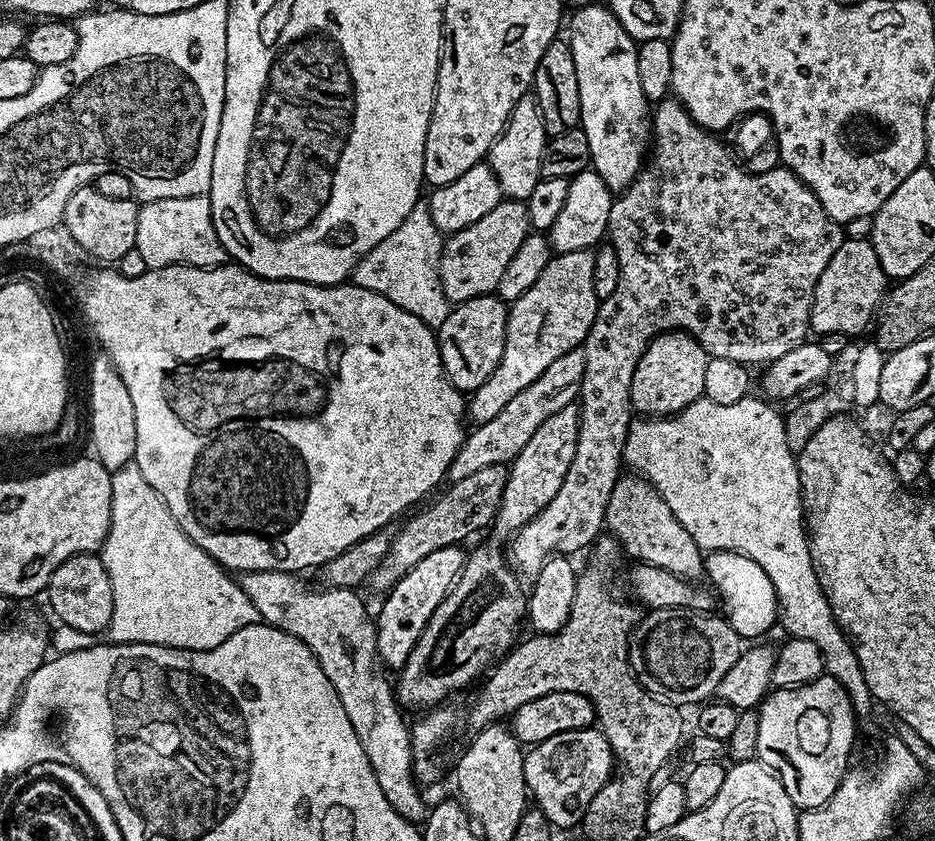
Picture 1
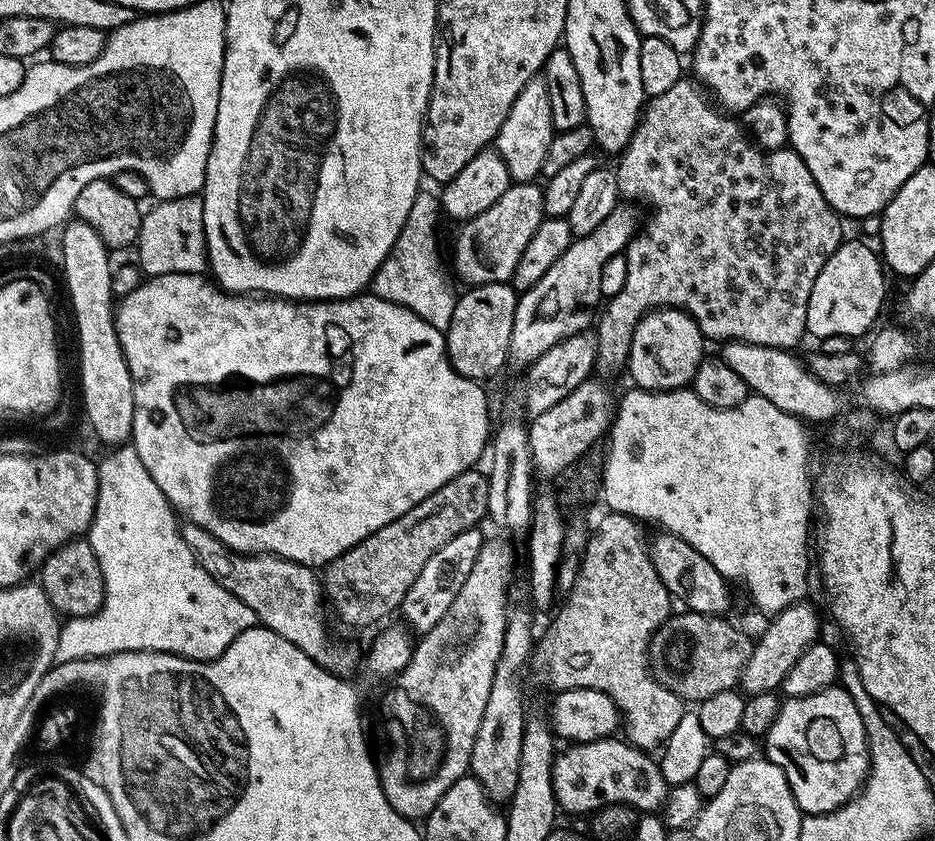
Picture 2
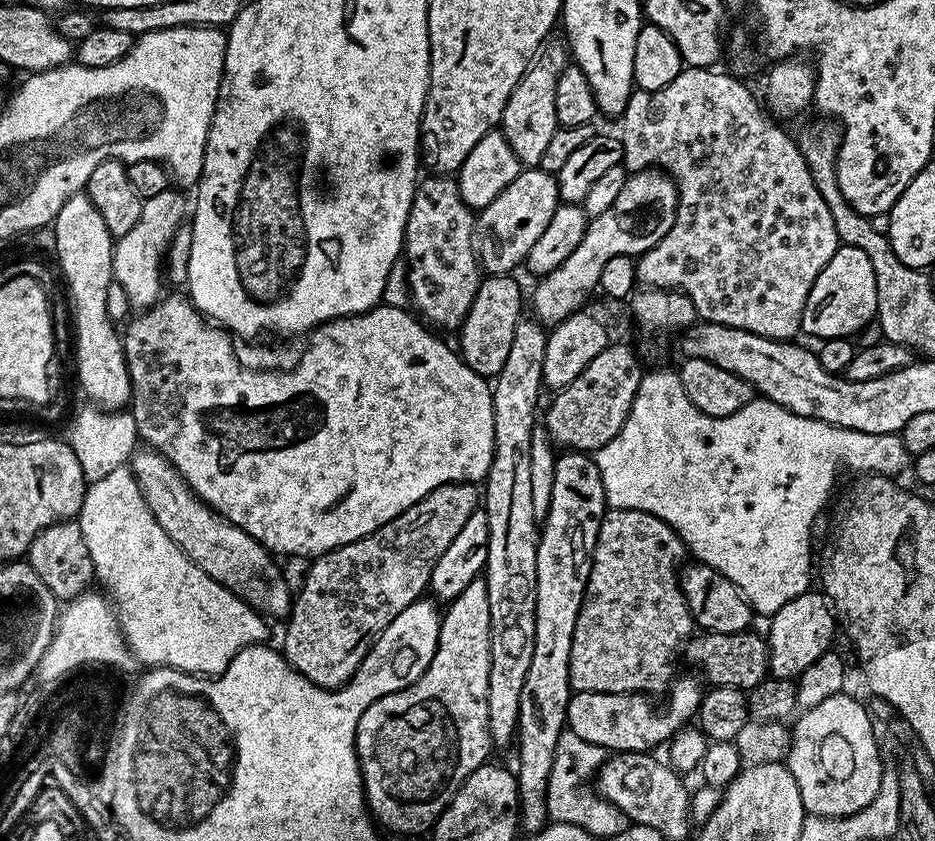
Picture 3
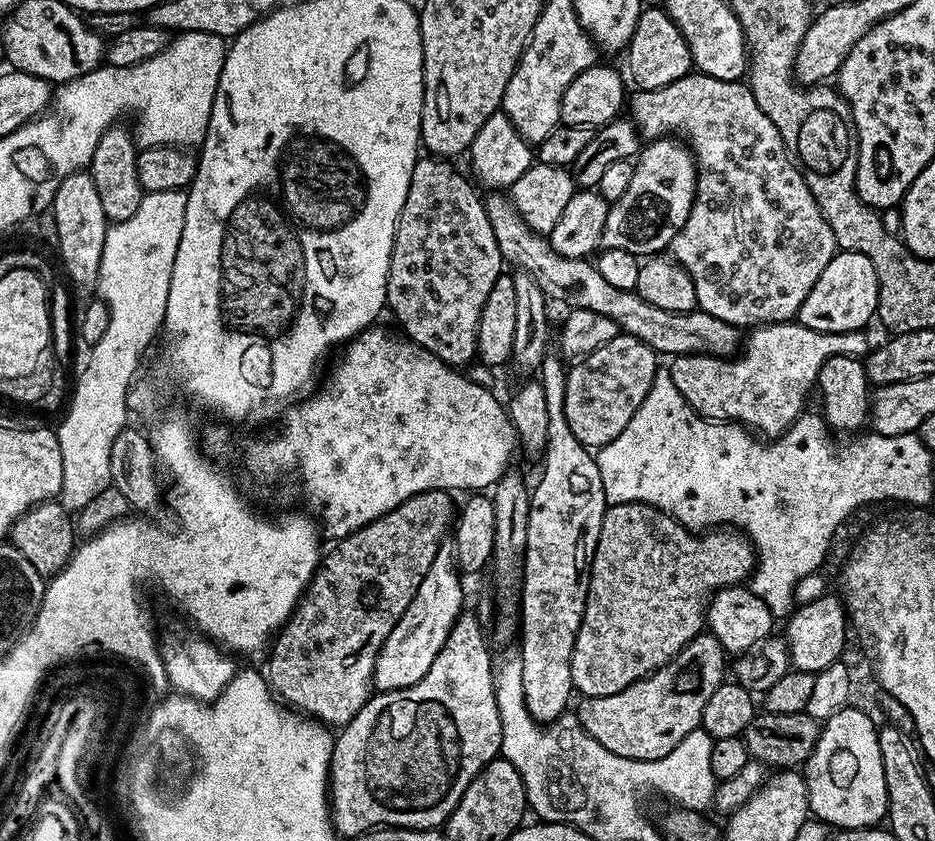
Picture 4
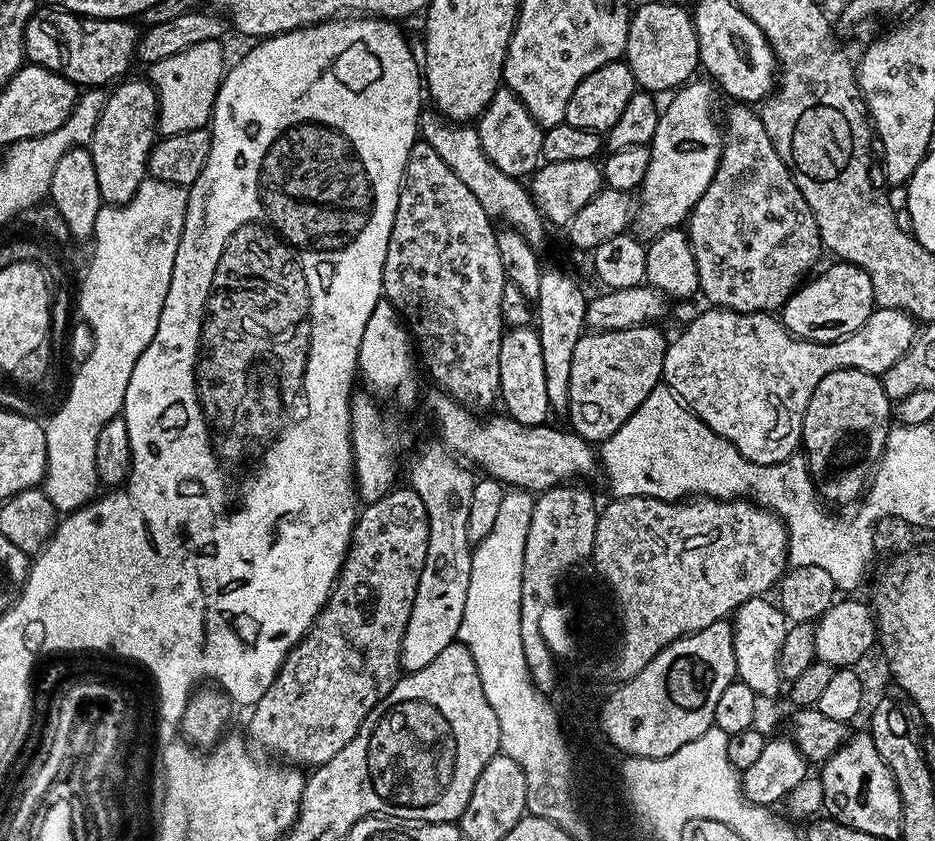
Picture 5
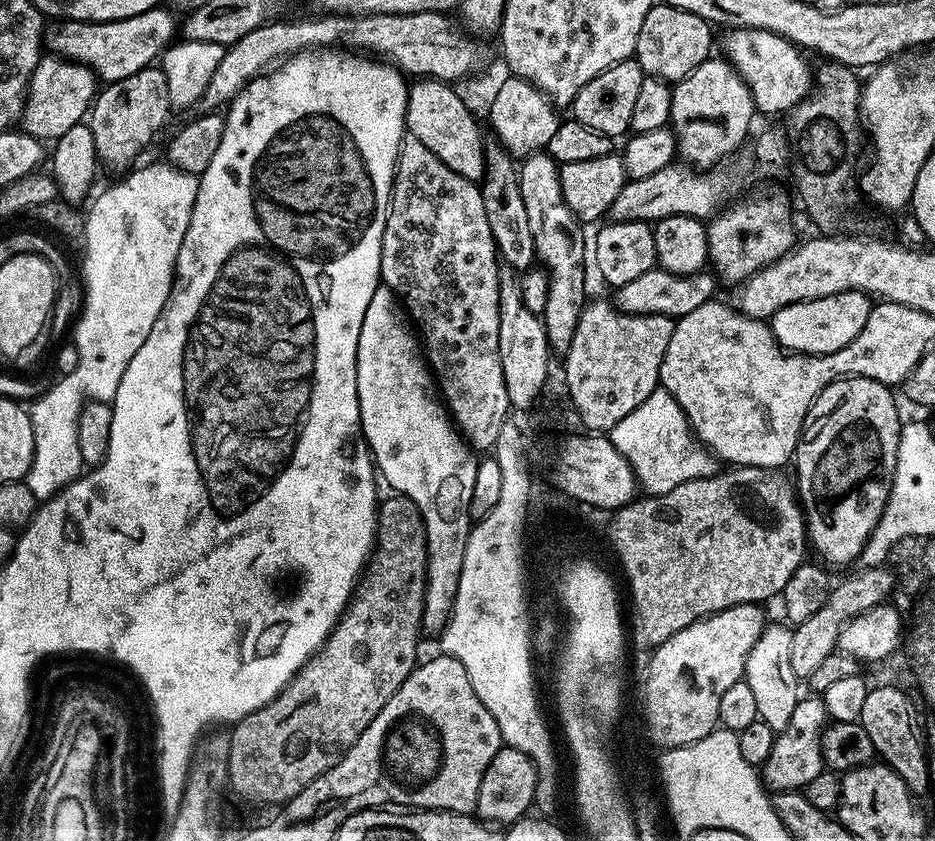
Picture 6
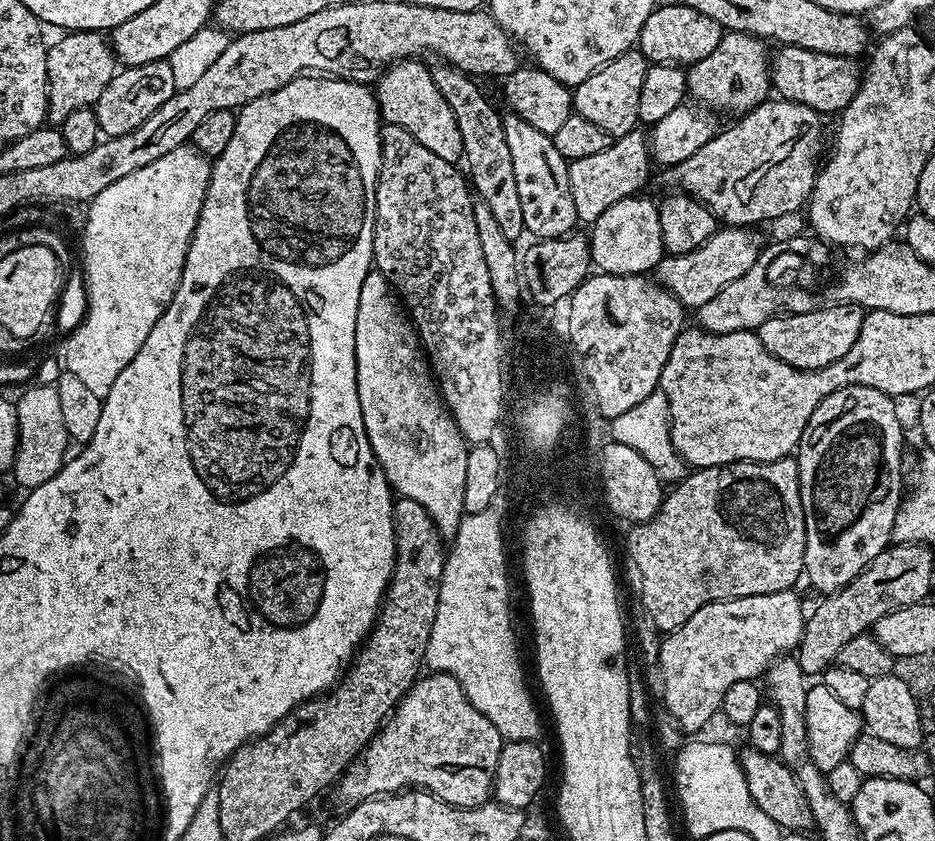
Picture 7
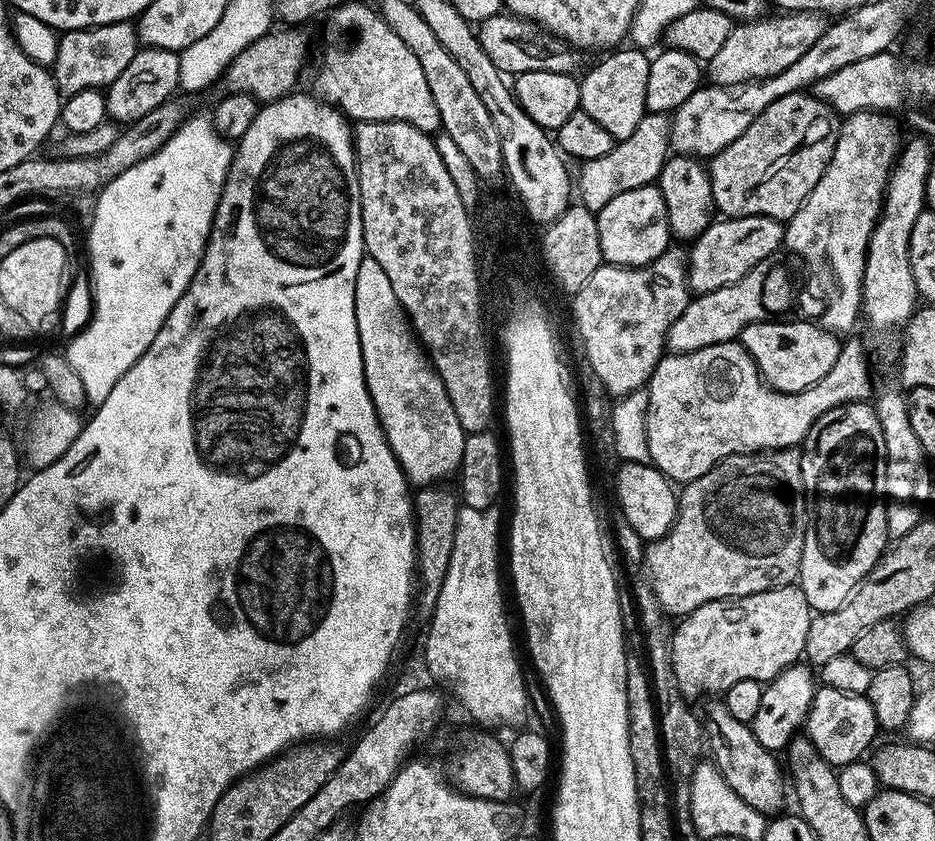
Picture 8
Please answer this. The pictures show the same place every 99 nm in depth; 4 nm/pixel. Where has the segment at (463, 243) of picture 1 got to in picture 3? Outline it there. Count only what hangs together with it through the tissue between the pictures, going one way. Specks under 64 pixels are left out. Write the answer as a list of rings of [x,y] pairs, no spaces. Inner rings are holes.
[[[539,166],[525,167],[518,178],[498,194],[498,198],[490,202],[490,206],[479,209],[476,216],[476,259],[488,276],[515,273],[515,268],[527,261],[530,246],[538,242],[550,218],[554,218],[554,210],[561,204],[556,179],[553,173],[544,172]]]

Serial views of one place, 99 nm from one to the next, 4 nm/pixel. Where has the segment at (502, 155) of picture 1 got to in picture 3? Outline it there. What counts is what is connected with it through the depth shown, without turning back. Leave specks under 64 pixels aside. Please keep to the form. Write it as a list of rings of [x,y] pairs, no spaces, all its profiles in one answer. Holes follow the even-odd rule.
[[[549,39],[532,59],[518,86],[514,86],[498,125],[506,142],[510,142],[510,150],[514,150],[514,154],[524,166],[539,166],[546,145],[549,144],[550,138],[554,138],[558,127],[554,110],[554,90],[558,86],[558,74],[562,74],[562,70],[570,63],[570,52],[563,39],[556,39]]]

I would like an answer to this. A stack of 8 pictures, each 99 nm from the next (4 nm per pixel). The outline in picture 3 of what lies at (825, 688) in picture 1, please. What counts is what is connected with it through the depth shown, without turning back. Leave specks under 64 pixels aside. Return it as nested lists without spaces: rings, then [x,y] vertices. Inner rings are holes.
[[[847,691],[839,692],[838,694],[834,694],[834,698],[826,698],[823,702],[818,702],[818,706],[803,709],[803,711],[795,717],[794,723],[790,728],[792,745],[788,751],[786,767],[790,770],[794,782],[798,782],[798,794],[804,803],[805,813],[814,816],[849,816],[850,814],[858,814],[860,810],[866,806],[870,806],[870,802],[874,802],[874,798],[878,794],[880,779],[886,770],[885,765],[880,765],[880,752],[876,749],[876,732],[872,729],[872,720],[868,717],[867,710],[864,709],[854,697],[848,695],[849,693]]]

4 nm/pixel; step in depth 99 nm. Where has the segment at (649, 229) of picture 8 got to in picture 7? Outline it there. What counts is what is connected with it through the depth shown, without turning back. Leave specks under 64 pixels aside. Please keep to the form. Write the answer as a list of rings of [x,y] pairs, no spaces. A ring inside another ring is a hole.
[[[637,194],[614,202],[590,226],[592,263],[597,273],[643,276],[651,273],[666,254],[662,242],[660,206],[648,194]]]

